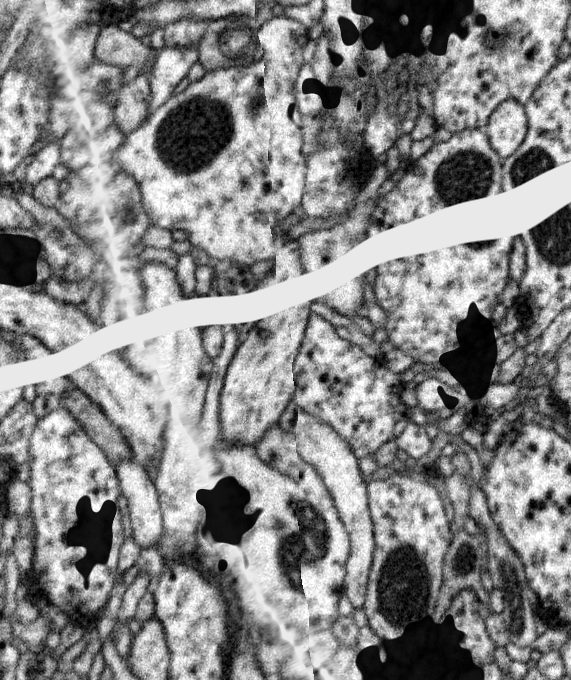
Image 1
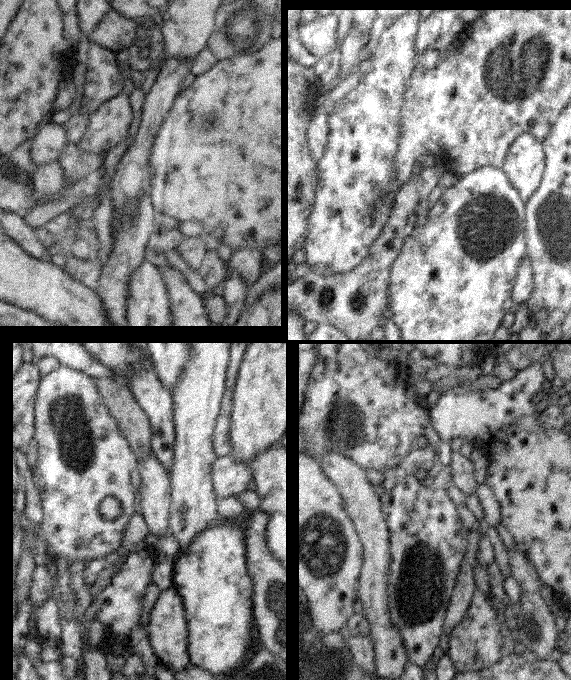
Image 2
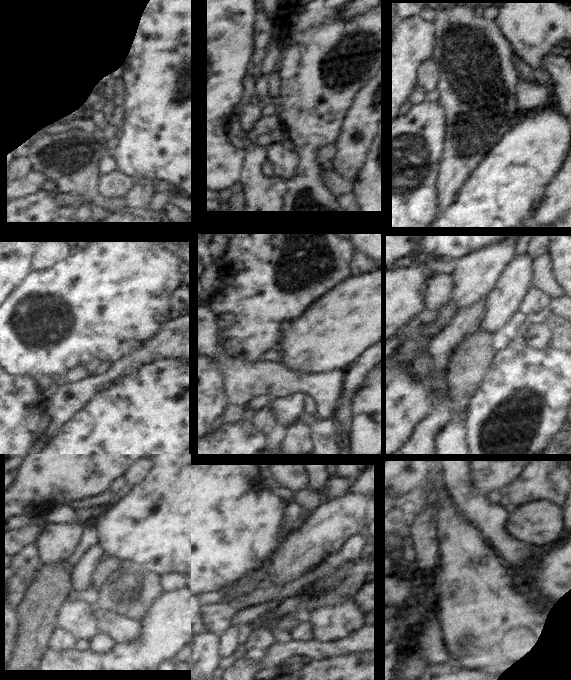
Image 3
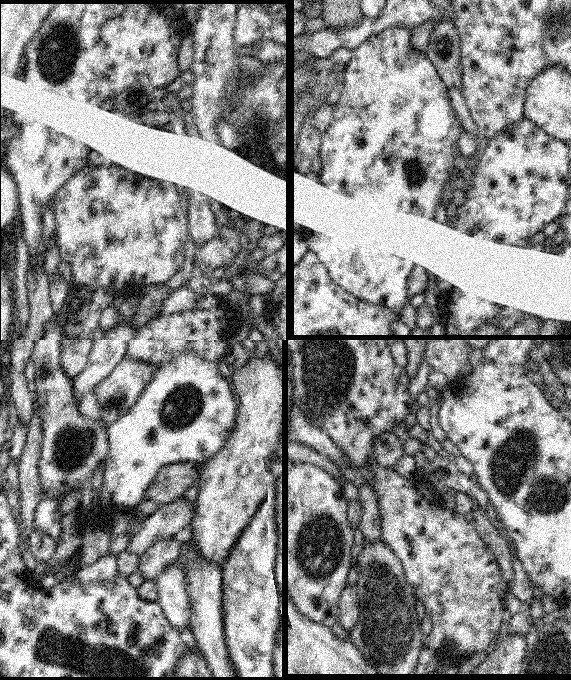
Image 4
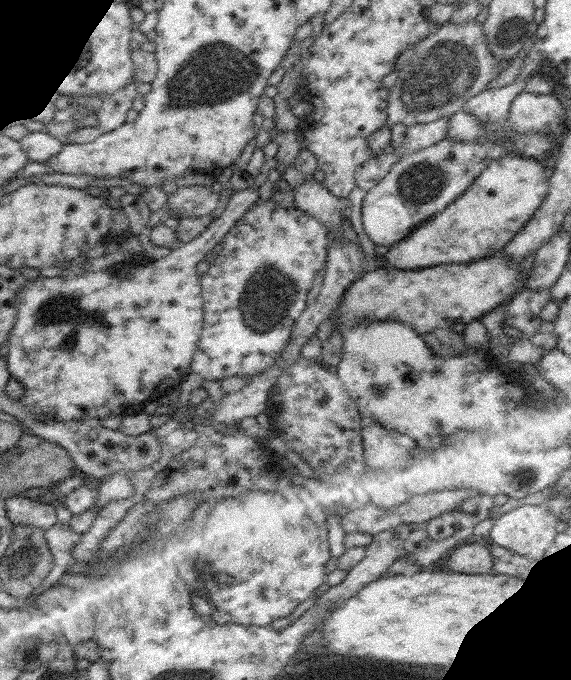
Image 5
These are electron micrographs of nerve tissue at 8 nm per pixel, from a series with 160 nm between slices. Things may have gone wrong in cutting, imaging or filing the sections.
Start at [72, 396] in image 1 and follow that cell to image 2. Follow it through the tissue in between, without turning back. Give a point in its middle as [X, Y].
[133, 421]

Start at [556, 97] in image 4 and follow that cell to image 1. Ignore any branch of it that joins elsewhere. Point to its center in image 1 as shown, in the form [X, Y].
[507, 127]

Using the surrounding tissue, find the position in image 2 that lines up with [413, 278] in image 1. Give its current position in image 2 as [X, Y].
[413, 295]

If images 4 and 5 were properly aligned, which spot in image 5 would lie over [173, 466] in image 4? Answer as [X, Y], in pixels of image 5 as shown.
[434, 366]

